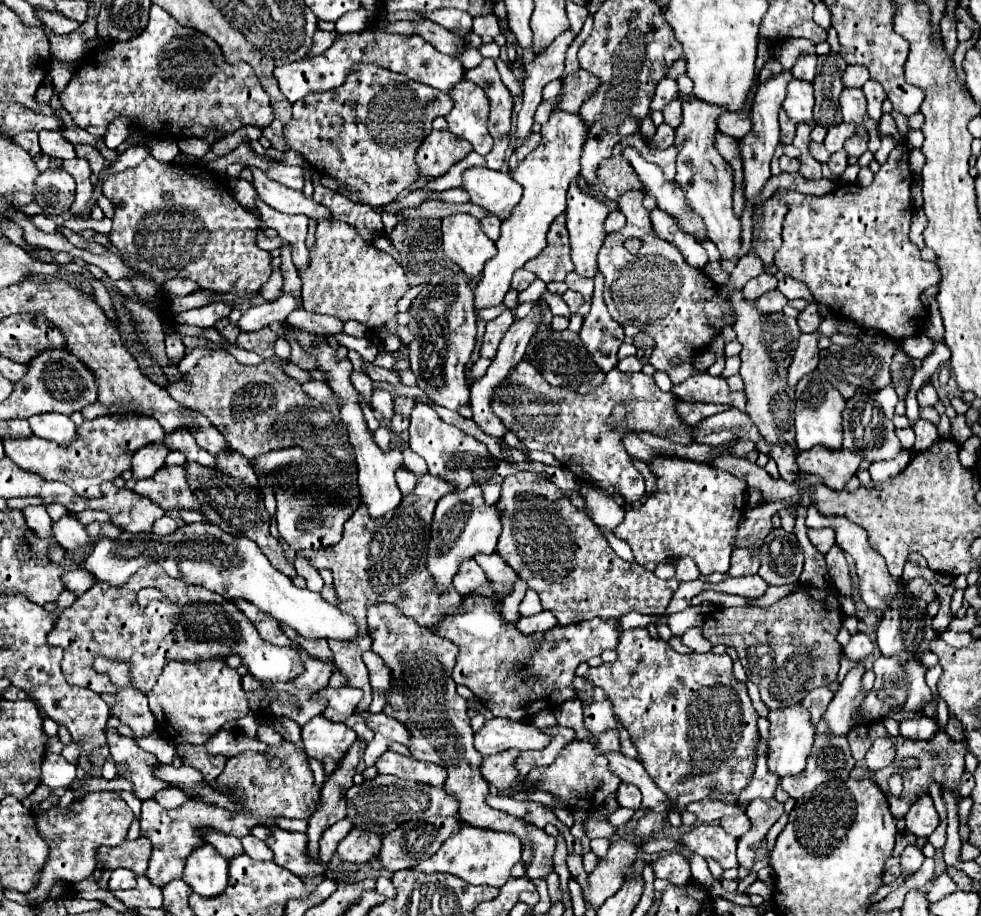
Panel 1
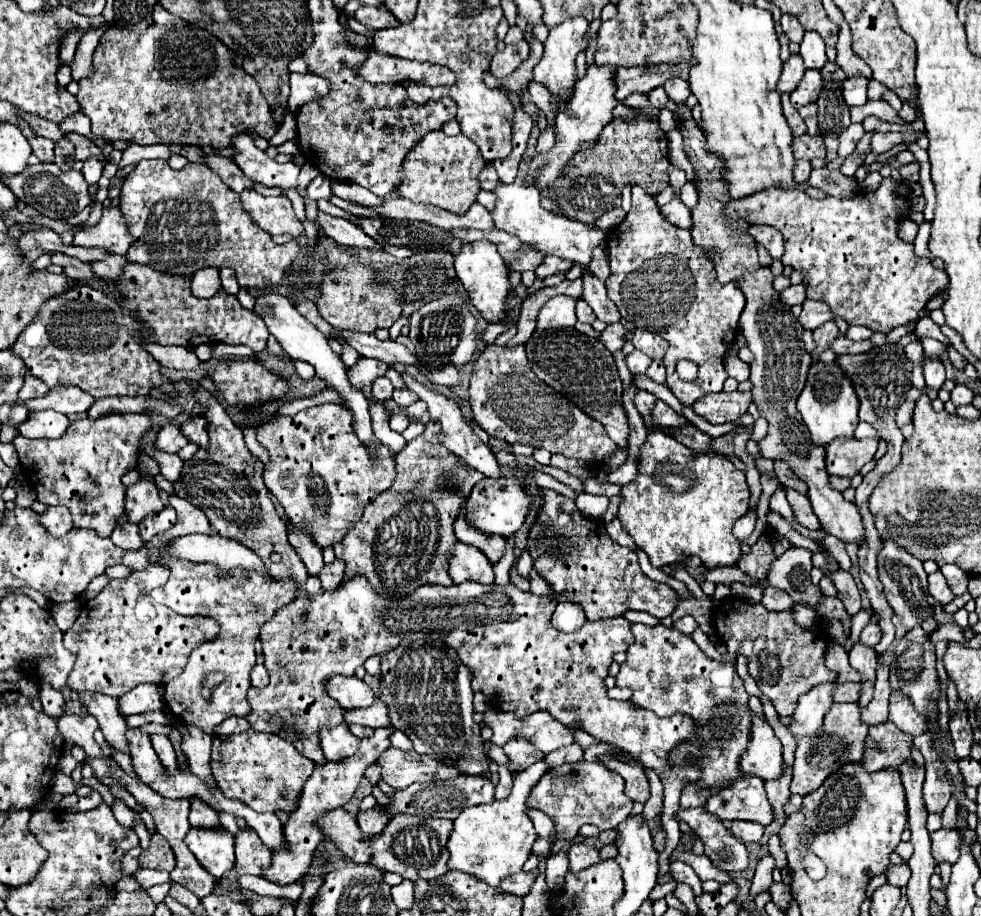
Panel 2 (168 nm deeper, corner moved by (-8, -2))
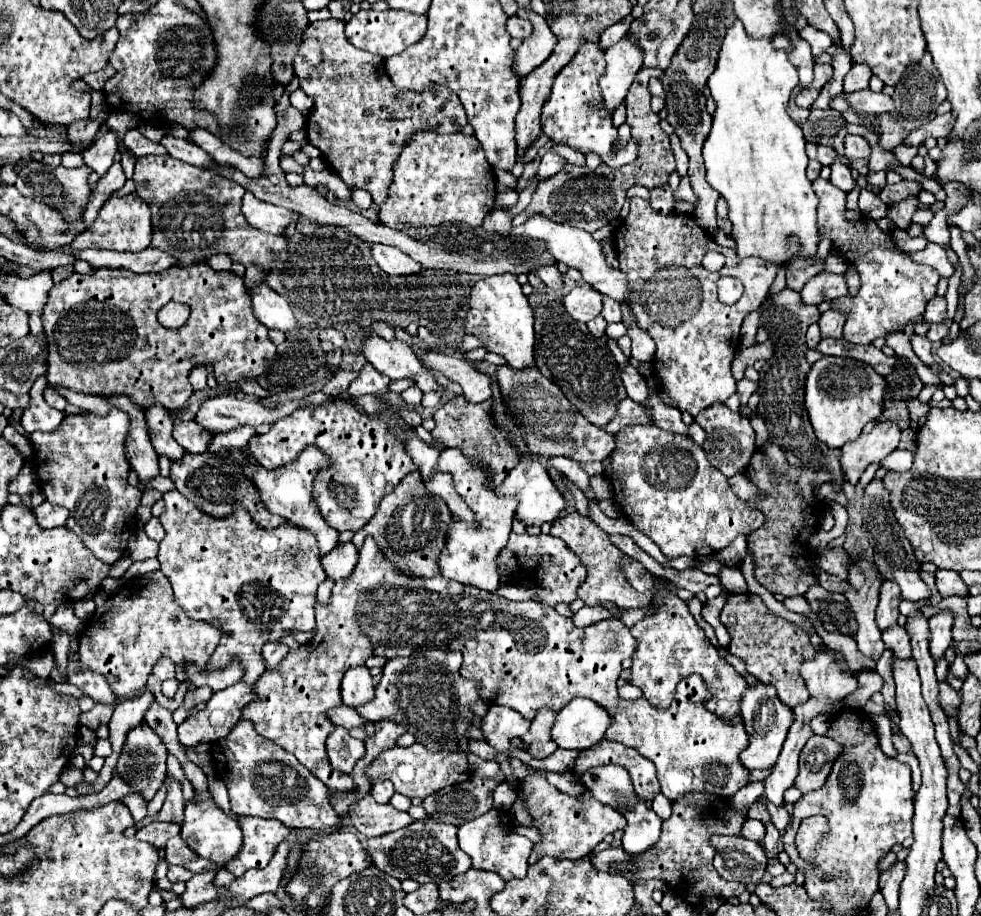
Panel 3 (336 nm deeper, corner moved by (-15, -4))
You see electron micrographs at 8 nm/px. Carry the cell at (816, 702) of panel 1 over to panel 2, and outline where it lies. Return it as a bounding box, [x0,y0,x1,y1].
[832,682,860,702]

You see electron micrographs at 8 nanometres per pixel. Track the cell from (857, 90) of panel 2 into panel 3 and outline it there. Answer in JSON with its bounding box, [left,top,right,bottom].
[845,64,873,92]

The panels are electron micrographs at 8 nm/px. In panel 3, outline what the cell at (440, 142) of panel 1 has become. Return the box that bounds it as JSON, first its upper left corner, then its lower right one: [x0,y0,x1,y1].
[379,130,495,230]

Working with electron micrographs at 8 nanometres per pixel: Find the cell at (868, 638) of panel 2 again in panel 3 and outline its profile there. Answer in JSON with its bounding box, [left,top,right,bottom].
[877,580,899,630]

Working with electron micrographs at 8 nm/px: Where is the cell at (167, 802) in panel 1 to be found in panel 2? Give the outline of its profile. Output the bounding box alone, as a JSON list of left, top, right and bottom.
[112,750,136,776]

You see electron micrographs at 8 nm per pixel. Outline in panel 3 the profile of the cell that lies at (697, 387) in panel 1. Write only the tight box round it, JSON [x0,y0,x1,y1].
[695,404,755,476]

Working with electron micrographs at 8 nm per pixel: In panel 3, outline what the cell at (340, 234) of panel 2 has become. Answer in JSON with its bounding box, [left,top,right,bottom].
[371,244,423,276]

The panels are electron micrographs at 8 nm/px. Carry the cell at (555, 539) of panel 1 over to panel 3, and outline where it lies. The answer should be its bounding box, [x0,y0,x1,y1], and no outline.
[551,512,651,610]

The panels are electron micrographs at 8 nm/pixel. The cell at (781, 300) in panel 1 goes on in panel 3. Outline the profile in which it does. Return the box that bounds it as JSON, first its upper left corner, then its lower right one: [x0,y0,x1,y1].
[801,270,847,304]

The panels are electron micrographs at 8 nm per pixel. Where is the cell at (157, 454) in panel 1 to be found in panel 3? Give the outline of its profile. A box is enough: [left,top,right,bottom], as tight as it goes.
[173,422,215,454]

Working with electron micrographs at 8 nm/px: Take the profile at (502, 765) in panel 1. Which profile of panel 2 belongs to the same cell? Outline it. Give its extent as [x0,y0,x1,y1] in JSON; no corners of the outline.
[504,738,544,774]

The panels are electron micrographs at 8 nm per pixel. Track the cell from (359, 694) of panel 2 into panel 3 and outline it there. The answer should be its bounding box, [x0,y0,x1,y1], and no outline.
[341,664,373,706]

